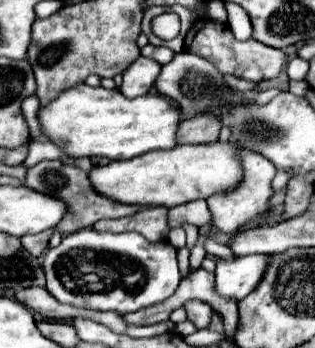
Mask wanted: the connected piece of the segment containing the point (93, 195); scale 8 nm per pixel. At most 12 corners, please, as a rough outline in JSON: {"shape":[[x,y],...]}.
{"shape":[[40,161],[26,185],[60,197],[70,211],[60,233],[146,209],[96,193],[76,165]]}

